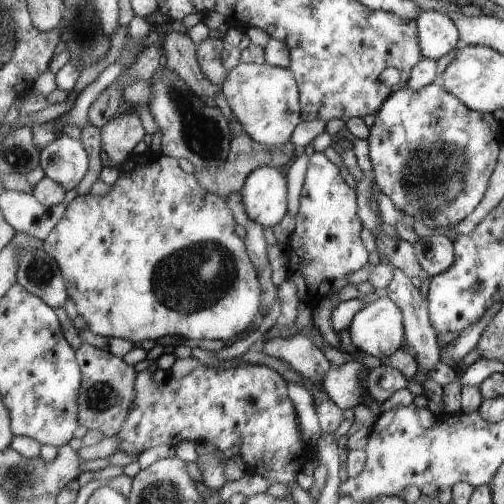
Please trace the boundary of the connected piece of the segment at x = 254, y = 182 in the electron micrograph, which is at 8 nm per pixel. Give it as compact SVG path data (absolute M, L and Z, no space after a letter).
M254 169L239 193L247 217L264 228L276 226L287 213L288 178L280 169Z

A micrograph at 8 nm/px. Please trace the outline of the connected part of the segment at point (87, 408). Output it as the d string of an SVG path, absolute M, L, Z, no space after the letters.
M86 343L77 348L79 365L82 367L82 388L79 394L79 424L87 428L101 430L104 437L120 434L124 421L127 420L128 408L134 400L134 380L136 370L129 366L122 357L112 356L105 349L99 349Z

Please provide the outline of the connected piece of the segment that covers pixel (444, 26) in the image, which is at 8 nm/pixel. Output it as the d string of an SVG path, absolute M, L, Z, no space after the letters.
M437 11L422 12L415 18L418 23L419 46L422 57L438 61L459 46L458 29L446 14Z

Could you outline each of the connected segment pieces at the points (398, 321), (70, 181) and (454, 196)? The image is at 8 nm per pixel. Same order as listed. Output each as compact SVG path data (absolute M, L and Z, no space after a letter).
M384 295L366 304L347 329L358 352L372 354L376 358L394 354L406 337L403 311Z
M62 135L40 151L39 165L46 177L68 191L84 178L89 169L89 156L79 140Z
M431 82L418 90L406 86L383 102L375 115L374 125L369 128L367 140L374 180L380 192L413 220L420 220L431 229L453 227L462 222L484 198L501 147L500 125L492 118L492 113L473 111L439 82Z

